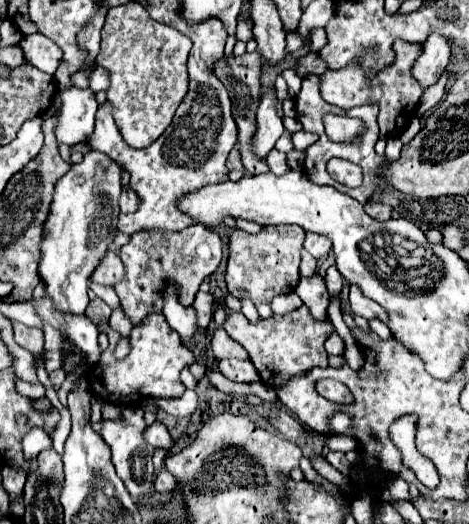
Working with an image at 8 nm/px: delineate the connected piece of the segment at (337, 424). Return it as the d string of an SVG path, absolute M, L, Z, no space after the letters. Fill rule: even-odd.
M336 413L334 417L332 417L332 427L340 433L340 431L350 431L350 427L352 427L352 419L346 415L346 413Z

